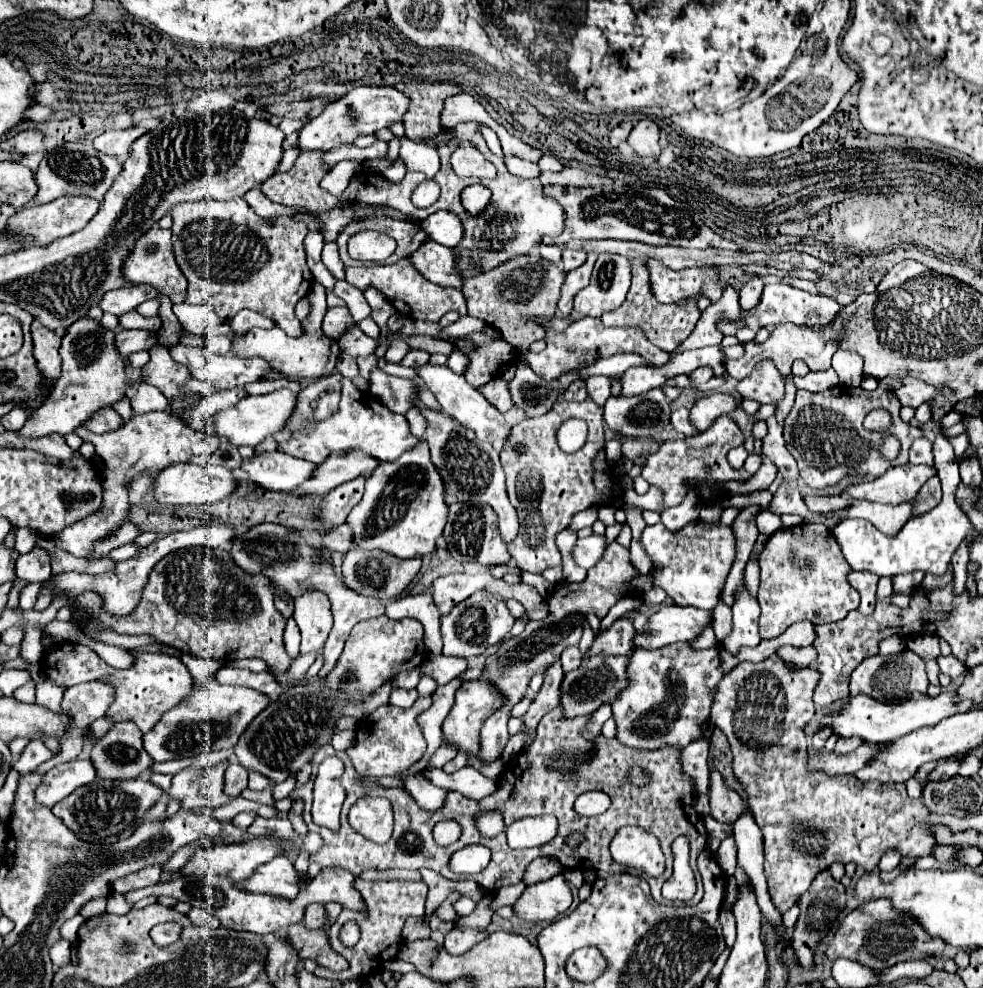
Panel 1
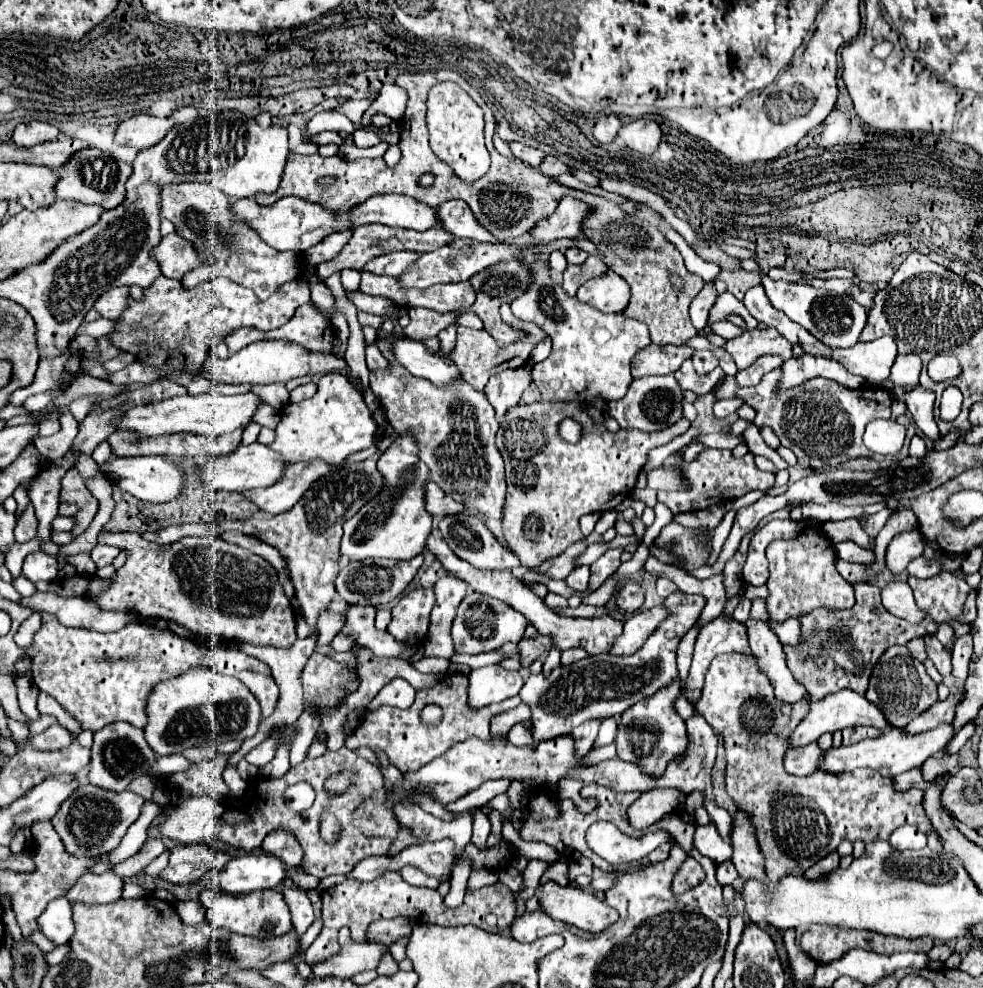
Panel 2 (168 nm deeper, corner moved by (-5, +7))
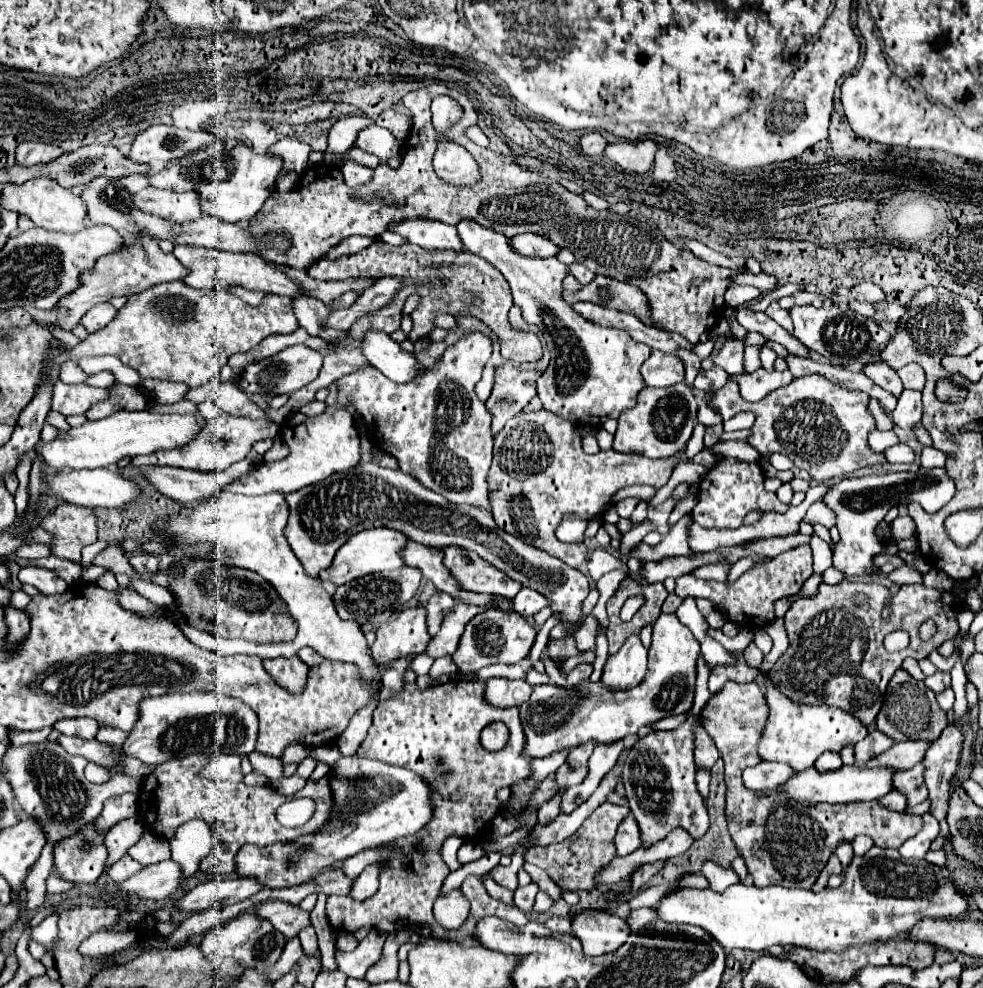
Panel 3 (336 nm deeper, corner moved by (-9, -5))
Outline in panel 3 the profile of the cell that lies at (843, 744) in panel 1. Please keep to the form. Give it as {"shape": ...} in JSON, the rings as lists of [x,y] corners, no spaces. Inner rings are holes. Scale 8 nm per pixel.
{"shape":[[[879,730],[869,732],[859,744],[855,744],[855,760],[857,760],[855,764],[863,766],[867,760],[883,754],[883,752],[889,750],[893,744],[895,744],[895,742],[893,742],[891,738],[887,738],[883,732],[879,732]]]}

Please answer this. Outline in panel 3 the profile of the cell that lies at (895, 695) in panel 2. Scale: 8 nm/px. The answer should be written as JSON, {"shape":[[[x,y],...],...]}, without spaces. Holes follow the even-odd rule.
{"shape":[[[897,670],[895,676],[891,678],[891,682],[889,682],[883,708],[881,708],[881,712],[875,720],[877,730],[881,730],[889,738],[893,738],[895,742],[903,742],[903,740],[935,742],[935,738],[941,736],[941,732],[945,730],[947,724],[949,724],[947,714],[939,708],[935,694],[923,682],[911,678],[903,670]]]}

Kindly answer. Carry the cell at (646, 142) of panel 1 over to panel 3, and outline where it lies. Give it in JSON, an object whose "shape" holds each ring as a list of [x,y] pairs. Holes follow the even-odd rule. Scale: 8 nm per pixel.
{"shape":[[[649,138],[637,142],[617,142],[605,148],[605,156],[627,172],[645,174],[653,166],[657,144]]]}

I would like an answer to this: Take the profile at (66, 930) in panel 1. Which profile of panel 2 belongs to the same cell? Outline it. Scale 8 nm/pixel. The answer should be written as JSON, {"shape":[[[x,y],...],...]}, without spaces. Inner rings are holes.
{"shape":[[[57,898],[53,900],[47,910],[39,916],[39,930],[53,940],[55,944],[65,944],[69,942],[71,934],[75,932],[73,918],[71,918],[71,904],[67,898]]]}

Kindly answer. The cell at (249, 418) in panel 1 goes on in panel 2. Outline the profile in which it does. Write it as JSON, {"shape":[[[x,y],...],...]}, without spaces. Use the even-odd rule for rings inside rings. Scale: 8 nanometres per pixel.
{"shape":[[[207,392],[207,394],[197,394],[197,396],[175,396],[157,404],[141,404],[131,408],[119,428],[125,430],[133,430],[137,432],[137,436],[161,436],[161,434],[173,434],[173,432],[193,432],[193,434],[201,434],[201,436],[221,436],[221,434],[229,434],[237,428],[245,430],[249,422],[253,422],[255,412],[259,410],[259,406],[263,404],[261,396],[247,392],[247,394],[239,394],[239,396],[223,396],[223,394],[215,394],[215,392]]]}

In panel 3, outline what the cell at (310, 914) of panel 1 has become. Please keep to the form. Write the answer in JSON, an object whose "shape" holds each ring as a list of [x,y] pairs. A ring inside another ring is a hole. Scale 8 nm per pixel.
{"shape":[[[265,902],[255,910],[255,916],[271,922],[275,930],[285,934],[285,938],[295,938],[301,928],[311,926],[309,914],[299,906],[291,906],[285,902]]]}

